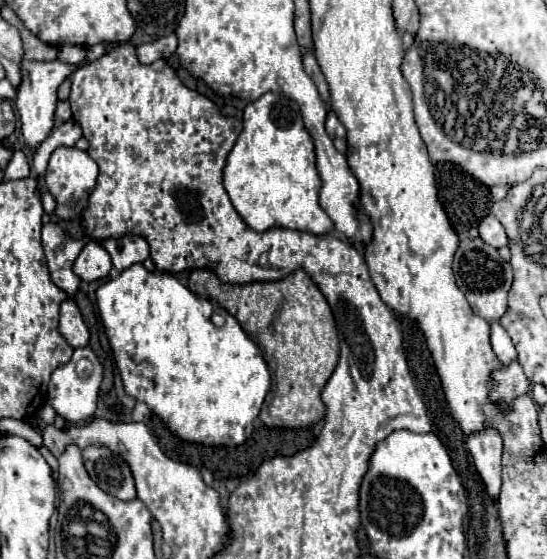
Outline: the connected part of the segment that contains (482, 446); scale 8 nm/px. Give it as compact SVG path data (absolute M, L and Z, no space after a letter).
M485 425L481 431L471 433L465 445L475 461L475 467L485 483L487 493L493 499L497 499L501 487L501 453L503 453L501 433L495 427Z

